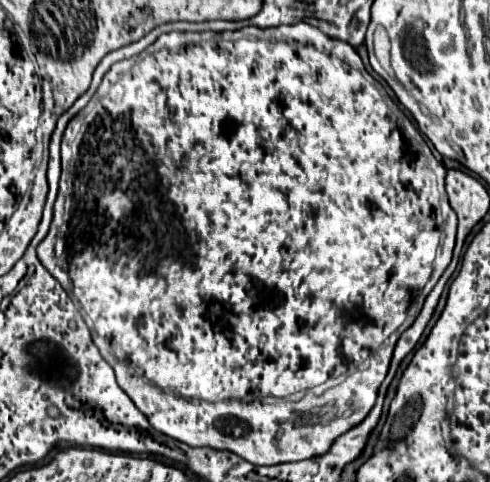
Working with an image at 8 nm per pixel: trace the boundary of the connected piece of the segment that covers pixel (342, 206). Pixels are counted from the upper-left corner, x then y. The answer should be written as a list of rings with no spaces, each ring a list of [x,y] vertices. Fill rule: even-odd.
[[[300,22],[294,26],[266,28],[266,32],[274,32],[274,36],[238,36],[238,40],[234,40],[234,32],[224,32],[224,34],[218,34],[218,32],[170,32],[170,34],[162,34],[154,44],[150,44],[138,56],[118,62],[108,72],[98,94],[94,94],[90,104],[84,108],[86,116],[84,116],[80,134],[76,136],[76,140],[70,146],[62,146],[62,176],[60,176],[58,192],[74,192],[74,196],[70,196],[70,200],[66,200],[66,240],[62,240],[62,226],[58,227],[58,234],[50,234],[50,232],[54,232],[54,227],[51,226],[44,242],[40,242],[36,248],[38,260],[62,284],[62,288],[74,302],[74,306],[78,308],[78,312],[88,326],[92,341],[101,355],[108,360],[108,364],[114,368],[118,386],[130,396],[130,400],[150,420],[150,424],[158,432],[172,436],[174,440],[180,440],[194,448],[208,446],[214,450],[236,452],[240,458],[244,458],[246,462],[250,462],[254,466],[276,466],[276,464],[284,464],[284,462],[300,462],[300,460],[308,460],[308,458],[326,454],[338,436],[342,436],[344,432],[348,432],[350,428],[354,428],[368,416],[368,412],[372,410],[374,400],[378,396],[378,388],[387,375],[396,342],[414,322],[418,312],[422,310],[426,296],[430,294],[430,290],[434,288],[434,284],[438,282],[438,278],[442,276],[442,272],[446,270],[446,266],[452,260],[458,225],[456,213],[448,206],[448,196],[446,196],[444,188],[447,169],[433,156],[426,140],[422,138],[422,134],[416,130],[412,120],[398,108],[398,104],[386,94],[384,86],[364,70],[364,64],[362,64],[360,56],[356,54],[356,50],[346,42],[328,38],[322,30],[318,30],[306,22]]]

